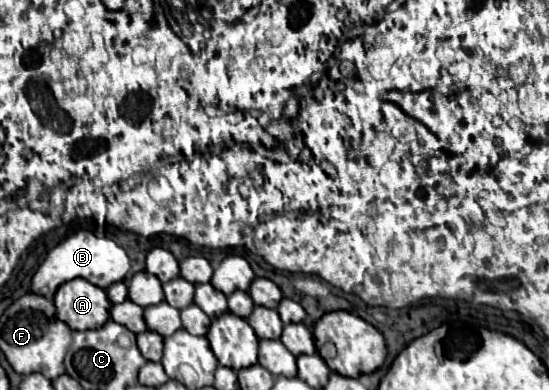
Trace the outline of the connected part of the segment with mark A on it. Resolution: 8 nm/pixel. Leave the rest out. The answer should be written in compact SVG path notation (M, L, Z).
M70 280L58 288L54 296L58 318L72 330L100 328L110 318L112 302L106 290L90 284L88 280Z

